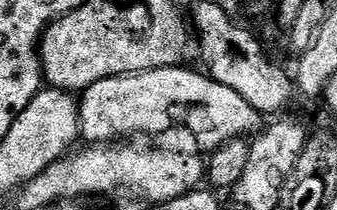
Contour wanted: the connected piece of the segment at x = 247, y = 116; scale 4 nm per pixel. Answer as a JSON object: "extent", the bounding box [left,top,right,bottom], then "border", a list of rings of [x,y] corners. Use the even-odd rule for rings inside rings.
{"extent":[79,65,262,151],"border":[[[175,65],[145,70],[142,73],[134,71],[121,77],[105,78],[93,86],[87,86],[79,97],[81,137],[89,143],[117,143],[122,139],[140,138],[137,137],[140,133],[153,137],[156,133],[167,132],[172,125],[186,125],[197,136],[198,143],[205,151],[212,151],[236,137],[248,138],[249,133],[256,134],[262,128],[262,114],[253,110],[250,103],[238,92],[213,81],[204,72],[196,73],[195,70],[187,68]]]}

